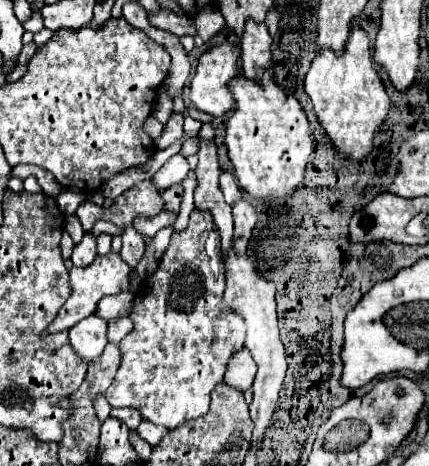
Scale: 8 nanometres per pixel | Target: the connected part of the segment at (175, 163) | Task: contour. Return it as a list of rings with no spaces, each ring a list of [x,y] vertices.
[[[178,153],[178,155],[170,157],[170,159],[158,169],[158,173],[152,177],[152,181],[154,181],[154,185],[158,187],[158,191],[164,191],[166,187],[170,187],[170,185],[174,185],[174,183],[180,183],[180,181],[188,175],[188,171],[190,171],[190,167],[188,167],[188,163],[186,163],[186,157]]]

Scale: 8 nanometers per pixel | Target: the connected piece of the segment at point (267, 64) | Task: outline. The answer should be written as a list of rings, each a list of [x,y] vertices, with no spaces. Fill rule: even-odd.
[[[248,19],[240,47],[242,47],[242,73],[250,81],[260,81],[262,75],[268,69],[272,69],[270,43],[272,37],[266,25]]]

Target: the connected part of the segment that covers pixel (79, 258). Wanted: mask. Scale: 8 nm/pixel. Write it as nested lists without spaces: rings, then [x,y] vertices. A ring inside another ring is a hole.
[[[86,233],[84,239],[74,247],[72,263],[76,267],[88,267],[96,257],[96,237],[92,233]]]

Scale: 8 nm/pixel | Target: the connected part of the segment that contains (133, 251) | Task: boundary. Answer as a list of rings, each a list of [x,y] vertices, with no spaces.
[[[134,227],[124,229],[124,233],[122,233],[122,251],[120,251],[120,255],[122,255],[122,259],[124,259],[132,269],[134,269],[134,267],[138,265],[138,261],[142,259],[144,249],[146,249],[146,245],[144,245],[142,235],[140,235]]]

